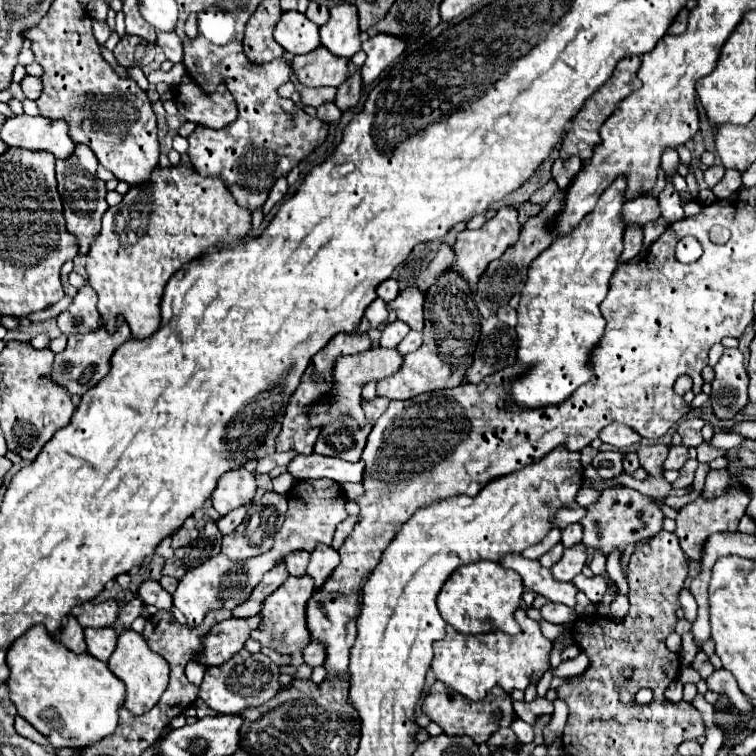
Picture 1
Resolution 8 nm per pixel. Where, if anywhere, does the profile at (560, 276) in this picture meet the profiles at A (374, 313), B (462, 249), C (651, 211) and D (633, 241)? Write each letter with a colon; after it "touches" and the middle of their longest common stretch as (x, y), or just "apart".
A: apart
B: apart
C: touches (621, 216)
D: touches (622, 247)

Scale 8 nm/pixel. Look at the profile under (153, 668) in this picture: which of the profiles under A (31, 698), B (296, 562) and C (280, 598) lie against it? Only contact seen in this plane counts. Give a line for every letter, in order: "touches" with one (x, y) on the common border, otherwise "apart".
A: touches (120, 680)
B: apart
C: apart

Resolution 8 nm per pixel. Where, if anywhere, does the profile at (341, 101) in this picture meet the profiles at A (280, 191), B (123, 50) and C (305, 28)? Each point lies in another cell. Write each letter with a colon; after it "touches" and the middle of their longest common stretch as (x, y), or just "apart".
A: apart
B: apart
C: apart

